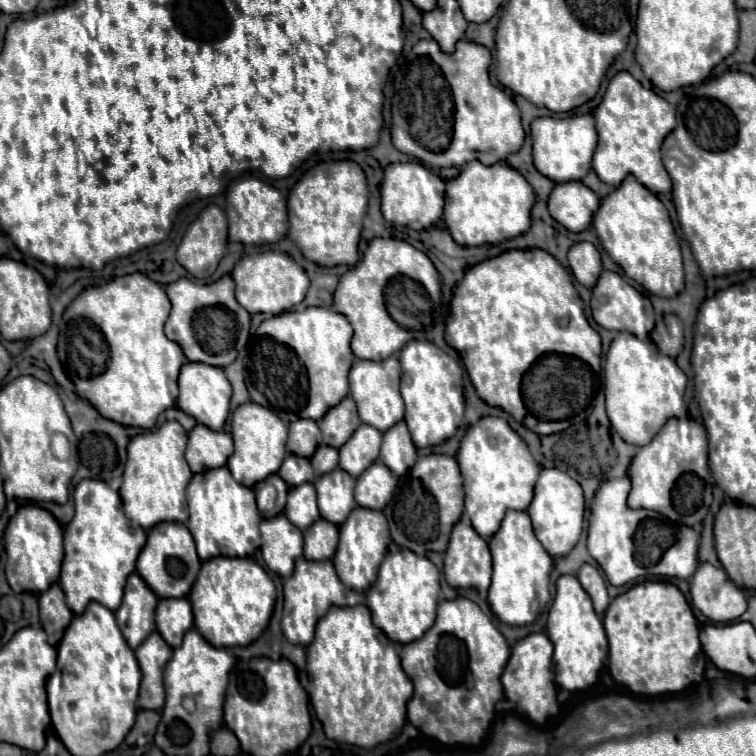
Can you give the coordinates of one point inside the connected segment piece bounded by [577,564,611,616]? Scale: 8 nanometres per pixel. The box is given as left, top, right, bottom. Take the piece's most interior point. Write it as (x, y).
(588, 575)

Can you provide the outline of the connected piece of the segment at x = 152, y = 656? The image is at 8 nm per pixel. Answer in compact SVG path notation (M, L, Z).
M151 632L149 638L135 650L139 668L143 672L141 688L139 688L139 708L161 710L165 704L163 690L163 668L169 662L173 650L165 640L161 640L159 632Z

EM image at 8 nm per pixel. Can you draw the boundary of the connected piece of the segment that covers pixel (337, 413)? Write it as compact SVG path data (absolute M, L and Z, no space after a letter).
M347 396L345 400L341 400L341 404L333 406L319 422L319 428L323 434L323 444L341 448L349 440L349 436L359 428L359 424L361 424L361 420L357 416L355 402Z

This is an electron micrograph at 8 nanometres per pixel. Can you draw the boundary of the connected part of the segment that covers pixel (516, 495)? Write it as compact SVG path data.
M487 416L473 424L461 440L457 462L465 478L465 514L479 536L489 540L499 530L507 510L527 510L531 504L533 484L537 482L541 466L519 434L511 430L507 420Z

